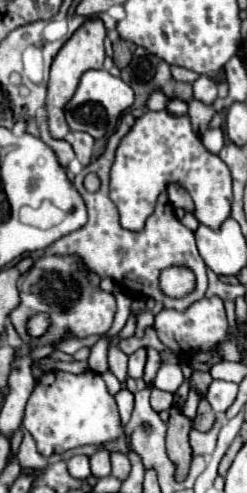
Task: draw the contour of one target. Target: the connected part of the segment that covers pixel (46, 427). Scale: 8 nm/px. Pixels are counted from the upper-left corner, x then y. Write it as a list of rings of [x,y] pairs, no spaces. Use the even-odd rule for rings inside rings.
[[[46,371],[38,377],[34,391],[26,403],[24,429],[34,437],[44,457],[64,453],[80,445],[102,445],[124,435],[114,397],[108,393],[100,373],[86,371],[82,375]]]

